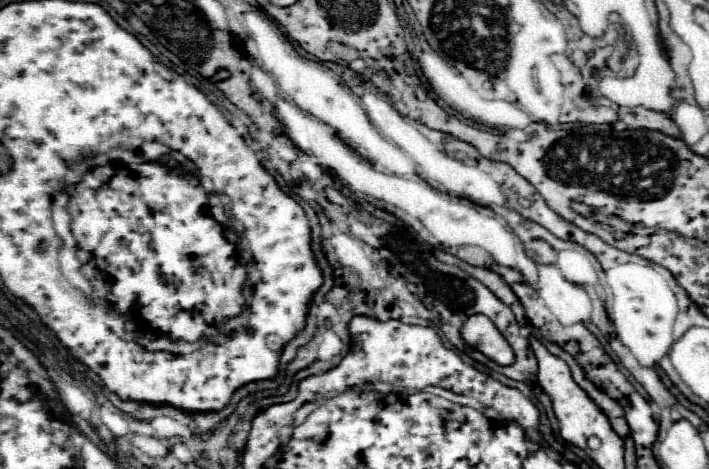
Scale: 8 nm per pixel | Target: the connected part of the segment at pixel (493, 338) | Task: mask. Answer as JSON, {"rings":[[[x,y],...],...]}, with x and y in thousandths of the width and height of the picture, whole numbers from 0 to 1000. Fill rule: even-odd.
{"rings":[[[664,672],[650,701],[650,723],[704,778],[721,778],[726,770],[724,744],[684,672]]]}

